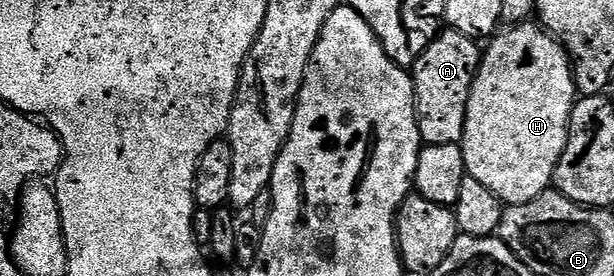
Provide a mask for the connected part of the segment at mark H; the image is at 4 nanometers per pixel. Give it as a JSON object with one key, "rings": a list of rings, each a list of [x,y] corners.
{"rings":[[[511,25],[489,43],[490,47],[485,47],[478,75],[472,84],[464,136],[460,143],[467,175],[480,180],[488,192],[496,192],[506,206],[536,200],[536,196],[551,189],[556,164],[568,140],[570,113],[576,101],[570,55],[541,25],[530,25]]]}

